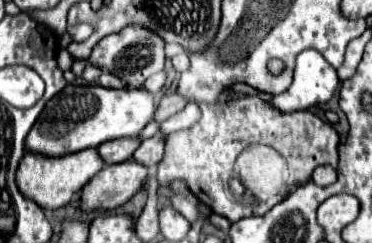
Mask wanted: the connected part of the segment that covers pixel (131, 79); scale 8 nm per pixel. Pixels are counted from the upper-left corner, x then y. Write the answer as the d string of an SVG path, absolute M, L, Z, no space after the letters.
M128 26L118 34L108 34L104 40L100 40L96 44L96 48L92 48L92 56L88 58L88 62L92 66L98 66L104 72L110 72L114 76L118 76L120 80L128 82L132 88L142 86L142 82L160 72L164 68L164 40L160 36L156 36L154 32L140 28L140 26Z

